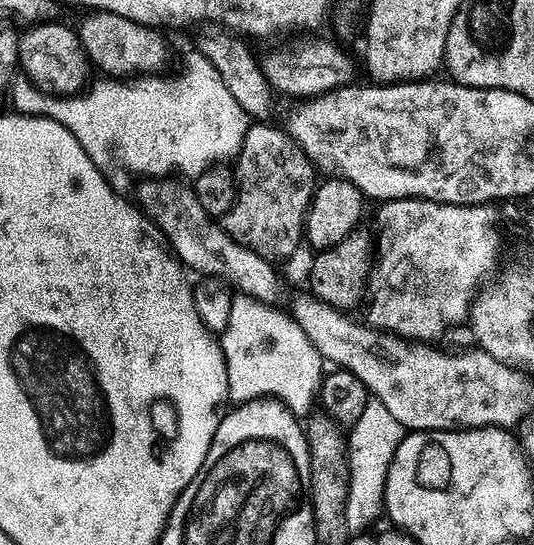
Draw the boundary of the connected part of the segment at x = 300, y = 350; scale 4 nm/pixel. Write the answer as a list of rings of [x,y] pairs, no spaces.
[[[237,294],[232,301],[230,320],[220,335],[221,349],[227,369],[227,398],[234,403],[272,396],[284,402],[297,417],[307,416],[313,408],[321,381],[324,377],[324,360],[317,348],[307,339],[306,333],[293,320],[291,314],[278,311],[277,306],[258,300],[256,297]]]

